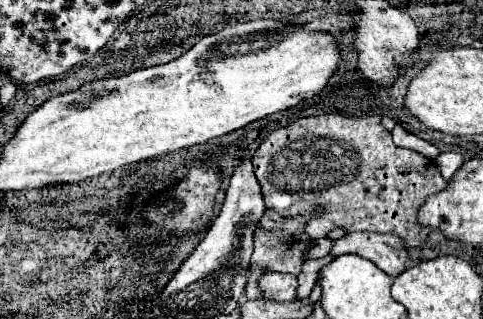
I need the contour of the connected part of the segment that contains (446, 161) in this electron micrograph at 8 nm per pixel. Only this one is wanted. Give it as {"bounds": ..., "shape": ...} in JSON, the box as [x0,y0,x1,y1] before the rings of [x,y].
{"bounds":[435,152,463,180],"shape":[[[441,152],[437,158],[435,158],[435,166],[439,168],[439,172],[443,174],[445,180],[449,180],[457,170],[459,166],[463,164],[463,156],[457,154],[457,152]]]}

